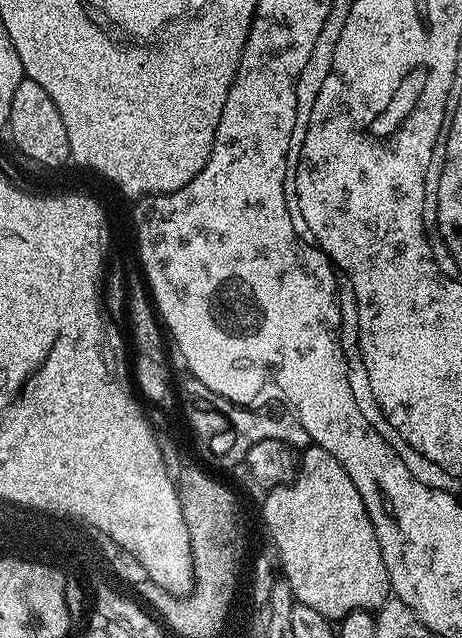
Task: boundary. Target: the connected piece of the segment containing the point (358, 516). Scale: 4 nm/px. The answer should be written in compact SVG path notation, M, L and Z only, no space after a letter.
M315 446L303 449L291 483L273 487L267 494L264 524L276 539L274 551L280 557L280 566L288 579L295 603L311 606L333 622L340 622L351 612L367 612L387 605L390 585L386 562L382 562L382 550L378 546L376 527L362 502L362 494L358 494L358 486L350 482L350 474L346 474L342 462L338 462L330 450Z

